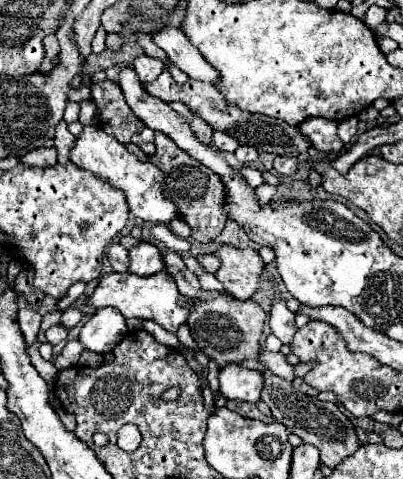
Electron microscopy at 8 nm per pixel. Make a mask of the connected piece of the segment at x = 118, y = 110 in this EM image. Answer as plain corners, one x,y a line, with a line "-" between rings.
115,81
95,83
91,95
99,109
99,125
107,135
113,135
121,143
135,143
147,155
155,153
153,129
147,129
147,125
133,115

